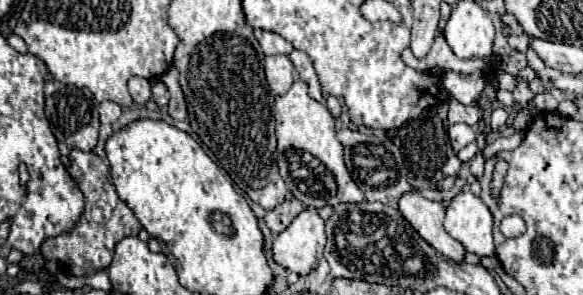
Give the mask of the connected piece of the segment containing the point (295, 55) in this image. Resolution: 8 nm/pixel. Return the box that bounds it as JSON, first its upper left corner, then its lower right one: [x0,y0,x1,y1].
[290,51,322,101]

